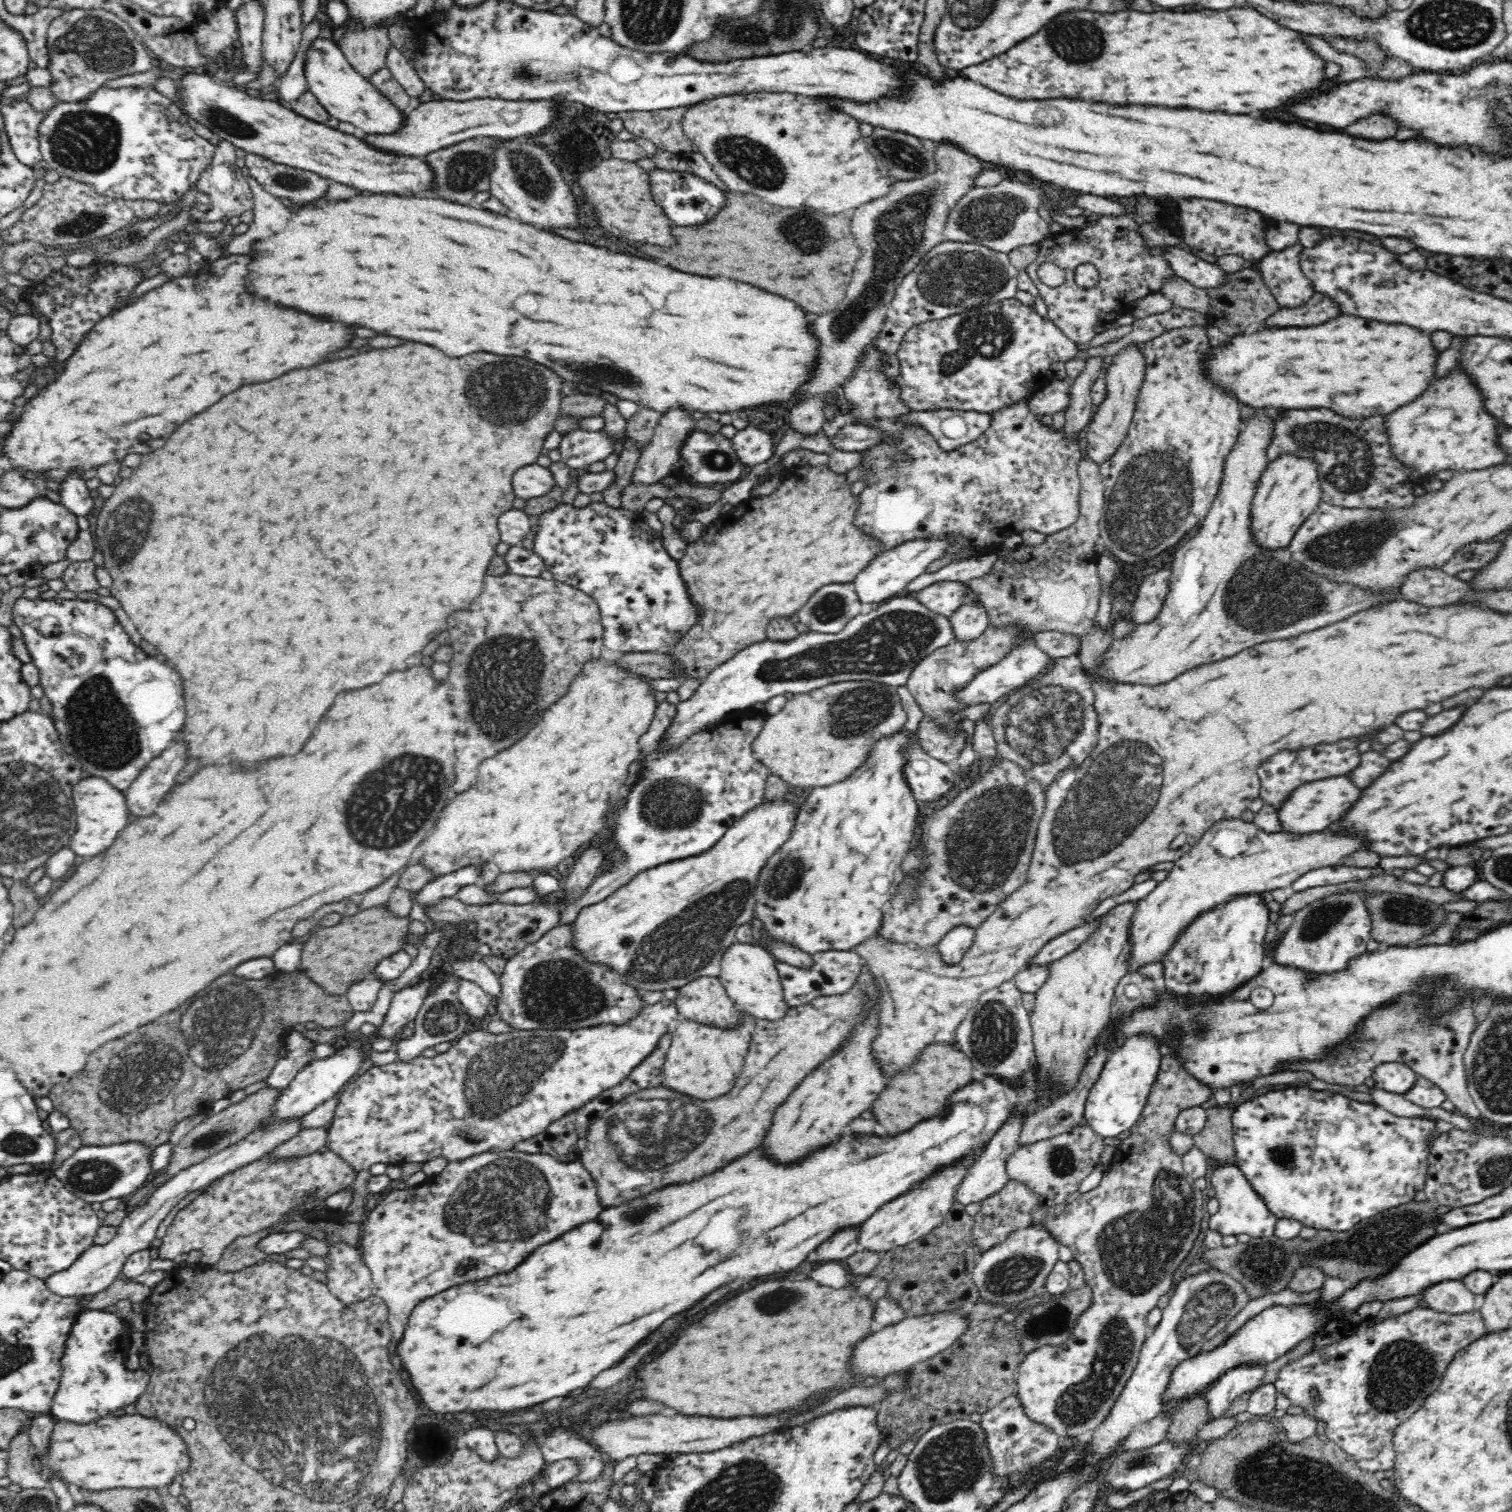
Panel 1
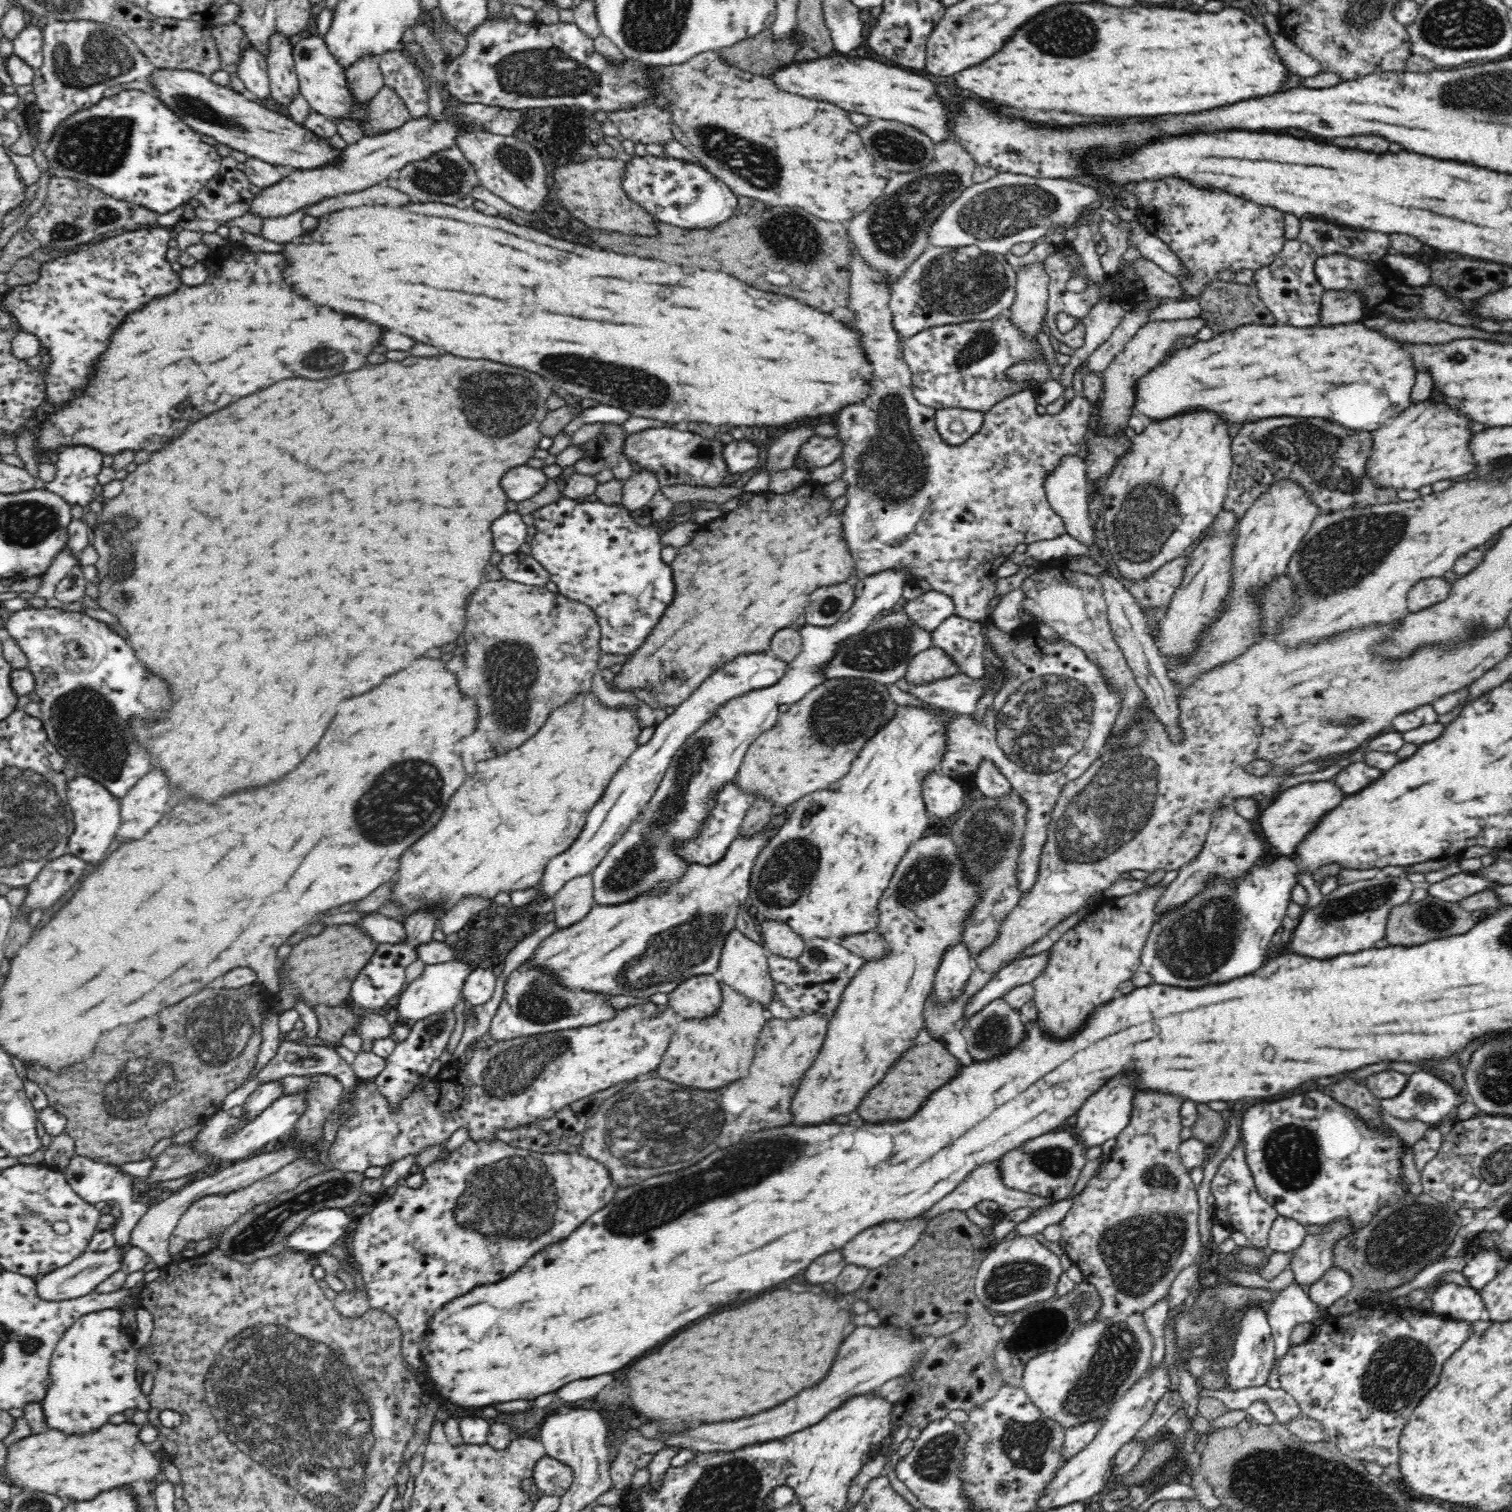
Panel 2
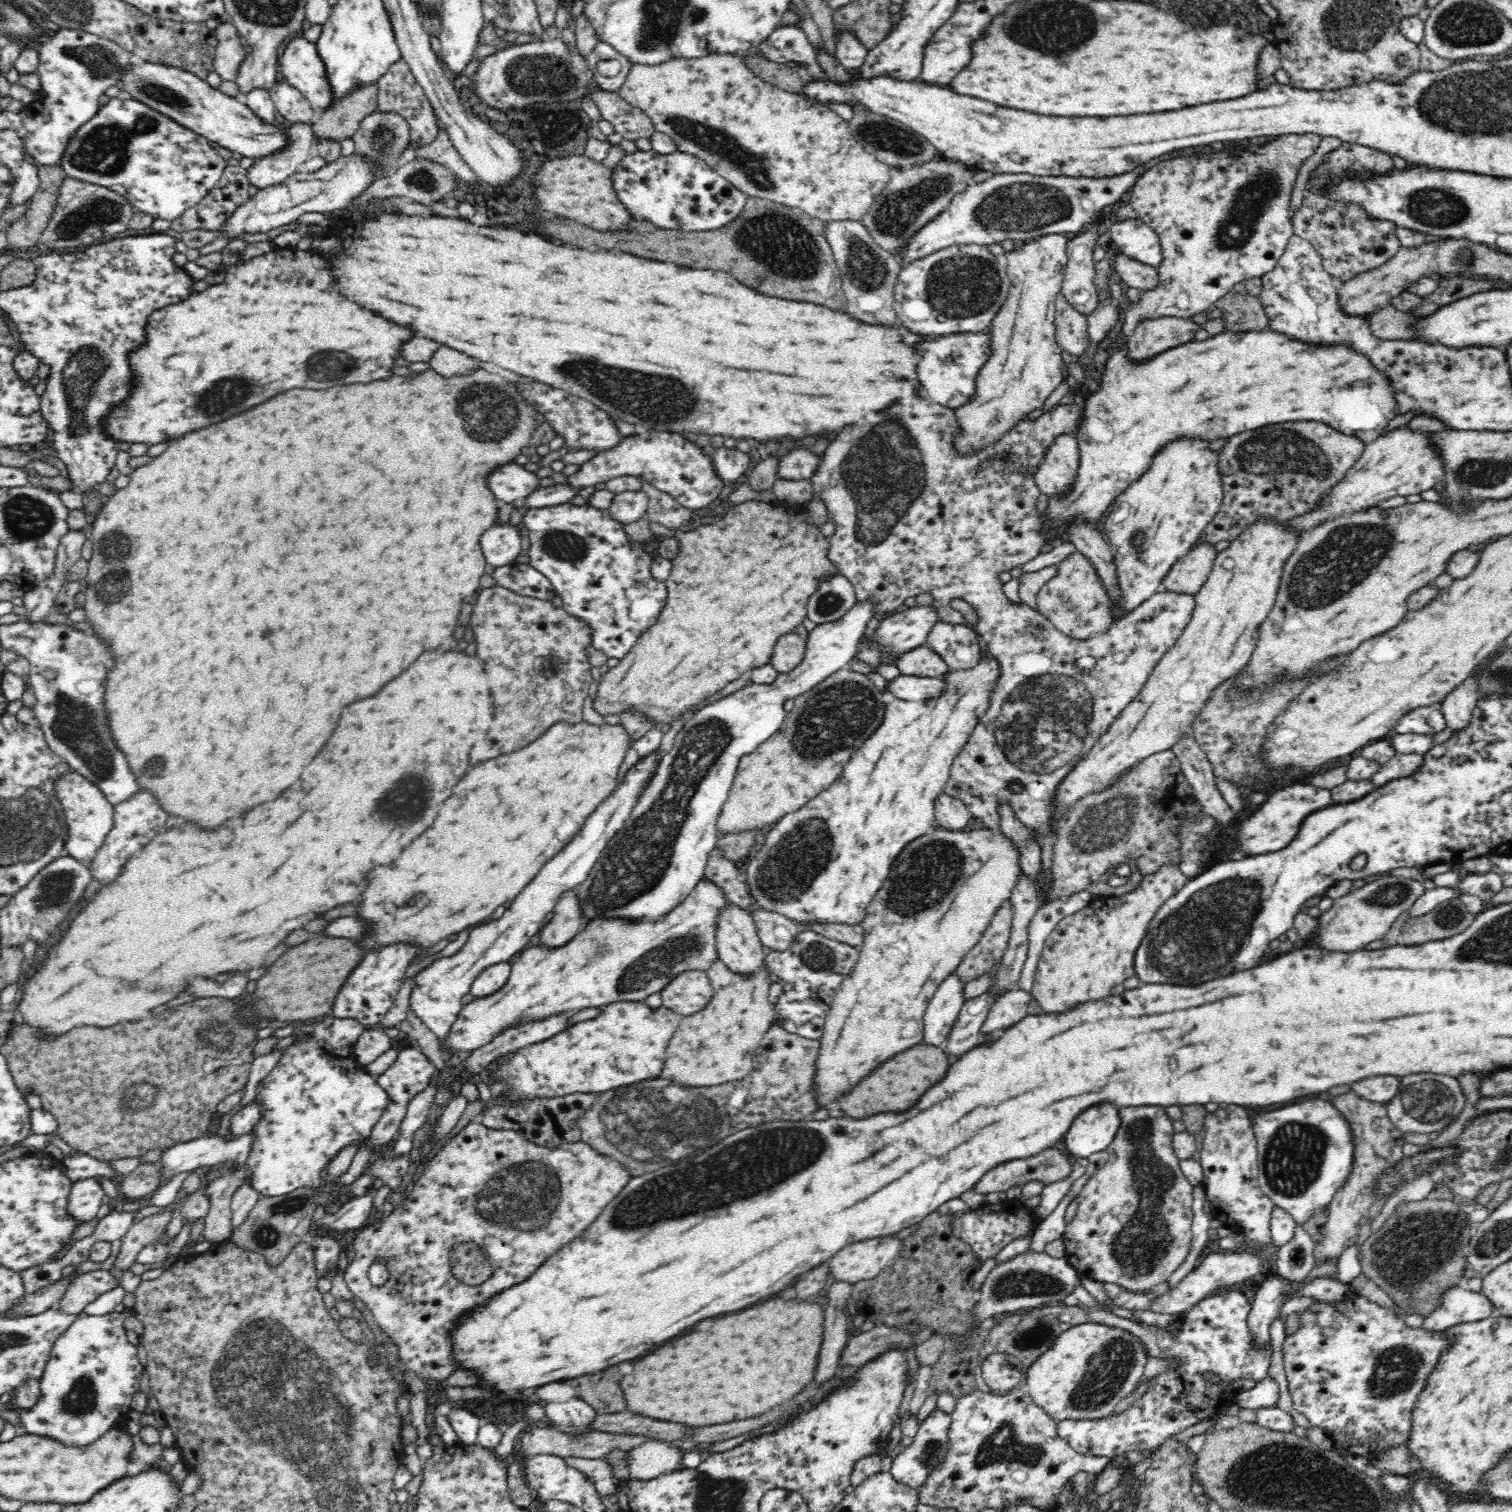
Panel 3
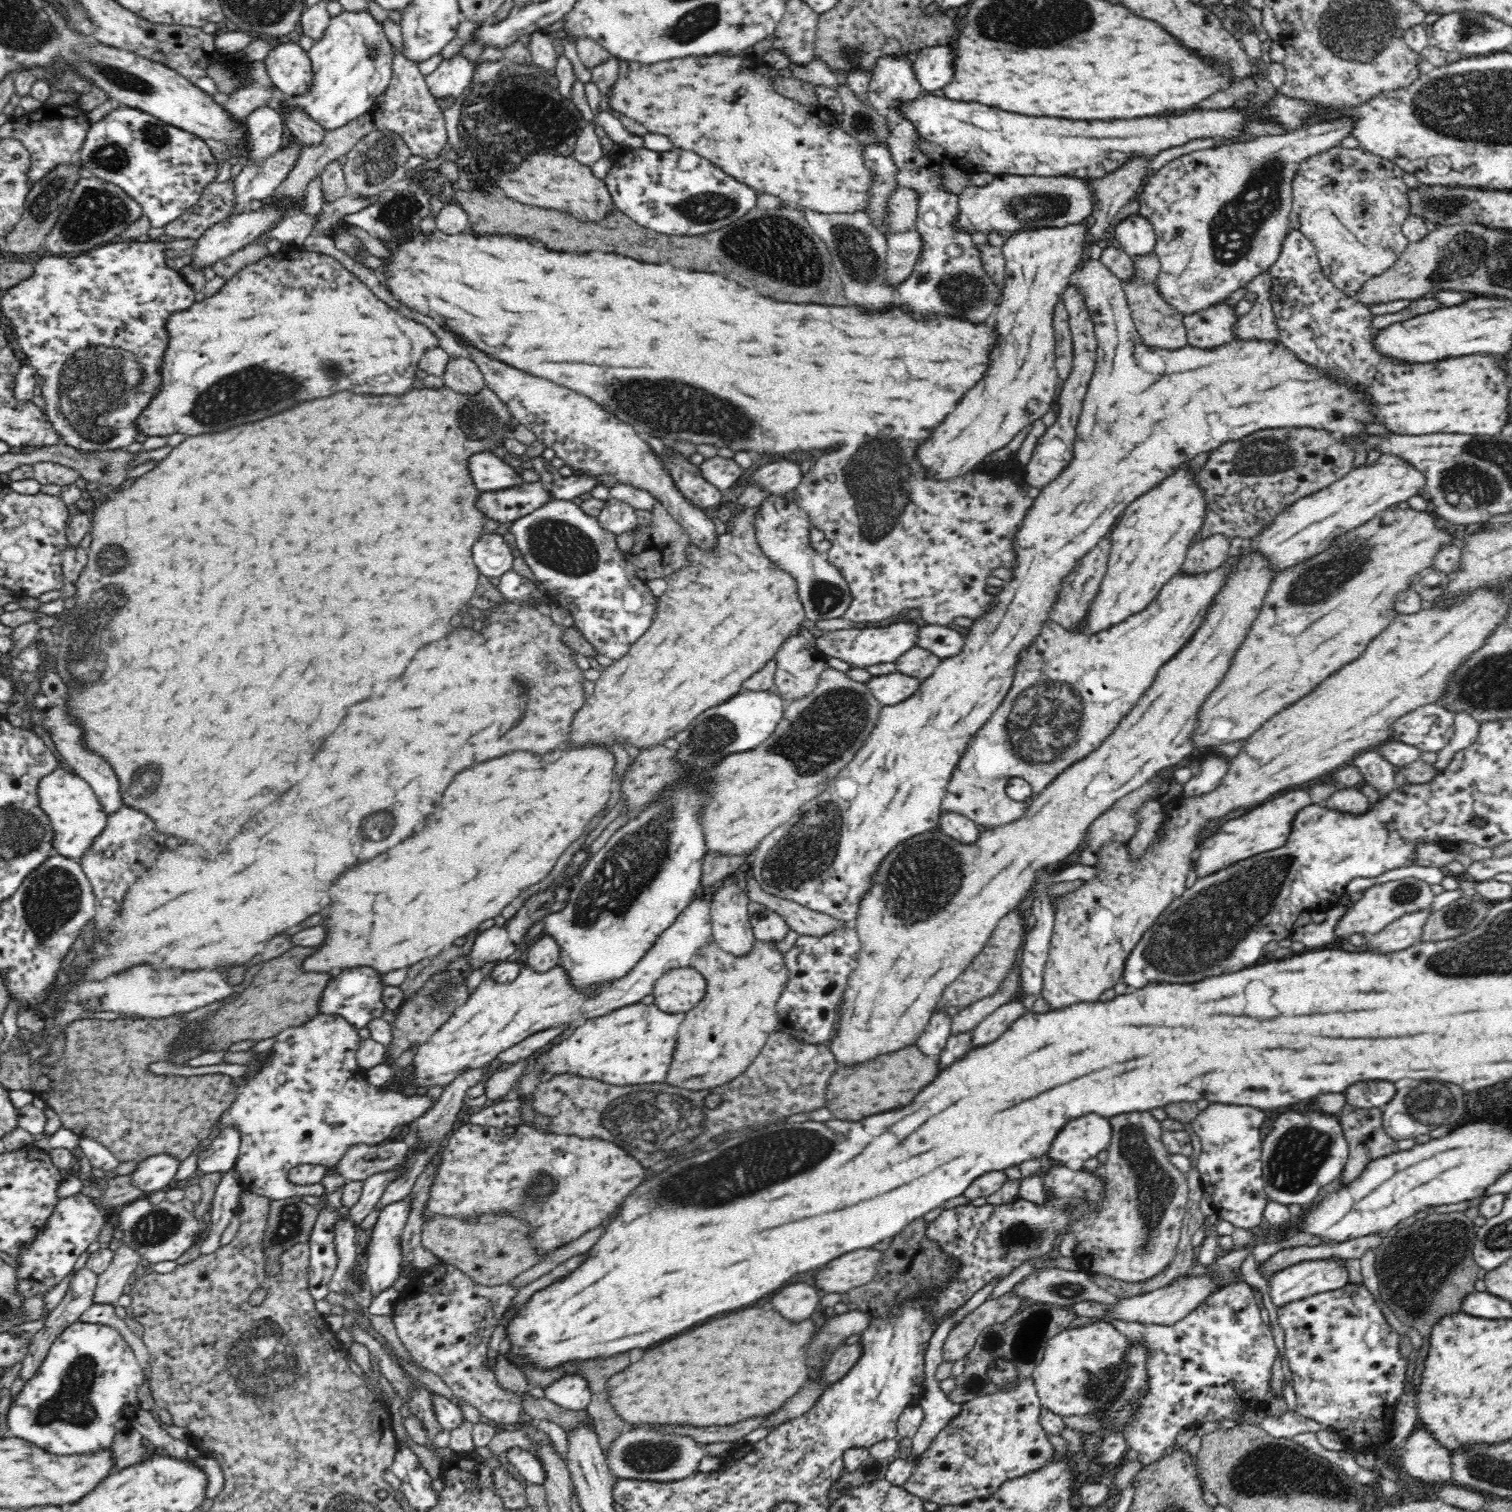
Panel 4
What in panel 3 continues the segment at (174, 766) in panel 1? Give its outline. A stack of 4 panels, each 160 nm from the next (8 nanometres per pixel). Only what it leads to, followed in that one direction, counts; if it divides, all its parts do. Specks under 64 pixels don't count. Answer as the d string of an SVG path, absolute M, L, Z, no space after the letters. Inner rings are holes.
M137 792L120 804L113 806L113 826L106 835L104 844L100 846L94 858L87 863L88 870L93 879L101 884L110 884L116 880L116 876L122 872L122 866L128 862L132 854L136 854L140 848L144 848L158 832L162 832L164 822L168 820L168 814L160 808L156 798L148 792Z

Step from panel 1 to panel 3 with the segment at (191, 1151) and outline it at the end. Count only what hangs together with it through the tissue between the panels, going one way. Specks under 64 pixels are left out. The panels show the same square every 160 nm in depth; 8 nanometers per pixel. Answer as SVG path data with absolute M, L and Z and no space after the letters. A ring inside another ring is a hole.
M145 1163L125 1174L120 1182L121 1200L149 1197L163 1183L158 1177L158 1170L160 1163Z

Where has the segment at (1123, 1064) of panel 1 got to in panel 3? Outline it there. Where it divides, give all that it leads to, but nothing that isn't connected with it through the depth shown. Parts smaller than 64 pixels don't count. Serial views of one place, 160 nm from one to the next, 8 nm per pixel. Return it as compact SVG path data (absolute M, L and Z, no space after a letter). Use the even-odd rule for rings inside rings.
M1098 1104L1088 1110L1084 1110L1064 1134L1061 1148L1069 1156L1074 1158L1088 1158L1094 1152L1106 1151L1108 1146L1114 1141L1114 1137L1120 1128L1119 1110L1116 1110L1112 1104Z

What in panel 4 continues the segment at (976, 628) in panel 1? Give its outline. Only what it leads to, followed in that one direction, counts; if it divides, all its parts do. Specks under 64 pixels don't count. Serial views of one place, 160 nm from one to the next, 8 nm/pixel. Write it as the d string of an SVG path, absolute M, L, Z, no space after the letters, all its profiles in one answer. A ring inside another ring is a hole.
M925 625L918 630L916 645L932 652L938 658L948 659L964 646L963 631L953 626Z

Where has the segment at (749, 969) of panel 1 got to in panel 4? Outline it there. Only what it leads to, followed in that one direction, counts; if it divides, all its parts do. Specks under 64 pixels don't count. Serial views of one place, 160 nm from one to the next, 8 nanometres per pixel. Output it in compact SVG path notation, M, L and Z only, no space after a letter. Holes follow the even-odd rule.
M730 874L716 888L710 903L711 926L714 940L722 950L740 956L752 948L753 929L747 906L749 899Z

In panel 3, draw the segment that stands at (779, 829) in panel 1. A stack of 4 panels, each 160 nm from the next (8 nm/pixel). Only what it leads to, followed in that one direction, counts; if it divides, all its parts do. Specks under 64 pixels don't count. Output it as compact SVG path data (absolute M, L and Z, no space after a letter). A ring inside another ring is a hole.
M706 878L692 890L683 904L676 905L665 917L657 921L626 921L596 917L581 930L576 938L564 946L546 949L542 945L520 951L512 960L508 982L486 997L475 997L470 1004L460 1009L458 1018L448 1030L448 1036L439 1040L443 1056L452 1058L459 1052L470 1052L492 1042L493 1038L508 1029L541 1021L560 1013L574 1014L587 1008L618 1002L642 1002L654 992L660 992L674 976L684 971L704 971L710 962L719 958L716 946L716 916L718 910L729 901L722 890Z

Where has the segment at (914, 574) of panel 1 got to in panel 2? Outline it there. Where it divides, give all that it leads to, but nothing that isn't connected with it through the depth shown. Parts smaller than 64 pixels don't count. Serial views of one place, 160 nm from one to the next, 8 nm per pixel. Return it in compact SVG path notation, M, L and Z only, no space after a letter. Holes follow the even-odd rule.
M887 570L854 583L854 604L836 624L822 627L801 622L797 626L802 637L801 653L786 666L784 676L776 684L730 698L684 740L648 804L590 874L595 905L628 904L652 894L662 896L684 878L692 863L688 863L679 850L701 835L703 822L717 803L717 794L735 780L748 747L776 724L781 704L791 705L802 700L826 680L823 670L834 660L833 656L845 640L863 633L882 610L898 608L903 603L904 584L910 576L910 573Z

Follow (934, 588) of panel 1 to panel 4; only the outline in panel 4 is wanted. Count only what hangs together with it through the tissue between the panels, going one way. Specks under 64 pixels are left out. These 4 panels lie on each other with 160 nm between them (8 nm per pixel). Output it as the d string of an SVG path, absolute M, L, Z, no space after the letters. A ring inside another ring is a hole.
M897 622L885 627L857 627L836 629L825 632L824 635L813 639L815 647L826 657L836 658L850 664L850 668L865 668L881 663L894 663L900 655L916 646L918 626L914 622Z

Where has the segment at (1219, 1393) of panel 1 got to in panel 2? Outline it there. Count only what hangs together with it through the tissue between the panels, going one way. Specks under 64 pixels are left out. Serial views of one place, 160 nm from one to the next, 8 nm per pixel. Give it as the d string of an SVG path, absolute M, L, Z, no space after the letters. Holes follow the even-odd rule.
M1250 1305L1238 1316L1239 1331L1234 1343L1234 1354L1226 1368L1230 1389L1241 1390L1247 1387L1265 1386L1272 1364L1275 1362L1276 1344L1273 1339L1267 1310L1262 1305Z

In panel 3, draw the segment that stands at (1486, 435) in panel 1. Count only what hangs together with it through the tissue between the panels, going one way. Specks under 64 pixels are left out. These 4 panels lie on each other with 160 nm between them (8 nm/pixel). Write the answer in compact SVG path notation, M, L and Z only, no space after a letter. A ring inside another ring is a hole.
M1398 427L1366 444L1360 459L1346 472L1344 478L1340 478L1338 483L1328 488L1328 492L1322 494L1322 498L1314 504L1312 510L1286 522L1286 529L1302 538L1303 534L1326 524L1326 521L1367 511L1394 496L1406 498L1430 488L1435 489L1444 476L1442 464L1437 452L1431 448L1430 433L1411 432L1408 428Z

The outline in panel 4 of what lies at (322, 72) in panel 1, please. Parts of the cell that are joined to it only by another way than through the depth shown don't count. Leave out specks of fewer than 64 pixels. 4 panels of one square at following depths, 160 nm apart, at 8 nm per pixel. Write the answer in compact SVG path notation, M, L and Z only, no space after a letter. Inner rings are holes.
M294 41L274 47L266 55L263 63L266 65L266 75L270 77L272 86L281 90L285 96L304 94L312 86L312 63L310 63L307 52Z

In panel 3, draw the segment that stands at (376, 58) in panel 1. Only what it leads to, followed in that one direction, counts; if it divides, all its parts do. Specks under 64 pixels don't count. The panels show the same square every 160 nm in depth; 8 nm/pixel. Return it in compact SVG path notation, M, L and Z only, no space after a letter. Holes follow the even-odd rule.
M377 85L360 87L346 95L334 108L321 113L319 122L311 126L314 140L341 143L346 138L352 138L364 117L377 110L376 96Z

